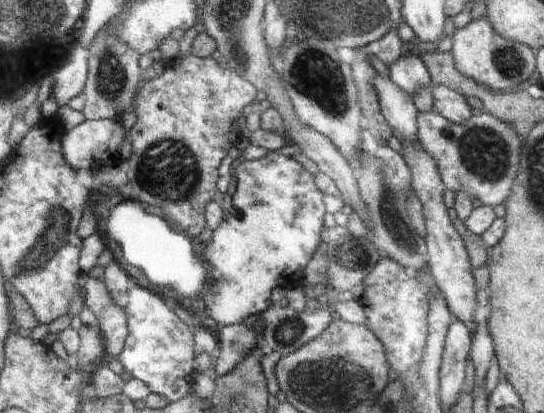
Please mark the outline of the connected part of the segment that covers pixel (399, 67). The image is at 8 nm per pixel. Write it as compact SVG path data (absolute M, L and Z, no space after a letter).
M406 53L388 66L389 78L407 94L418 86L432 85L427 67L419 56Z

